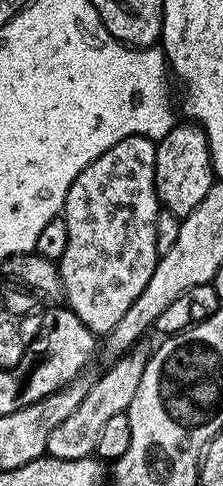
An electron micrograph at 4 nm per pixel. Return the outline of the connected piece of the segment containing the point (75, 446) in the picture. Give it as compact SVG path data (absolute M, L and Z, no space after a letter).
M138 343L127 355L114 360L113 366L97 382L94 380L90 384L89 394L85 396L83 403L79 403L79 407L75 407L72 415L67 415L67 419L63 419L63 423L59 423L55 431L51 431L51 439L47 439L45 448L46 454L55 459L83 459L94 456L103 426L113 416L129 412L129 404L131 399L135 399L135 390L139 388L139 379L143 375L143 367L147 367L150 352L150 346Z

